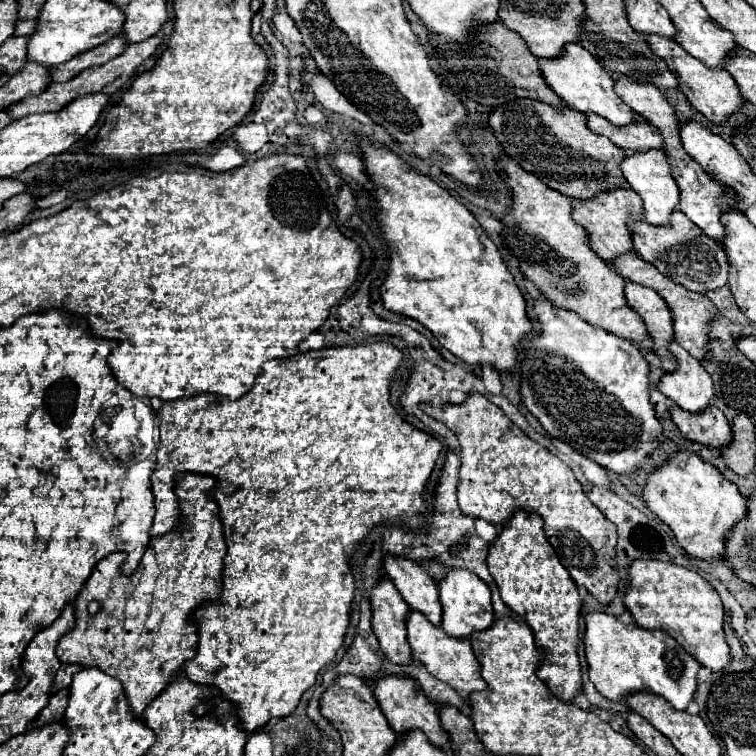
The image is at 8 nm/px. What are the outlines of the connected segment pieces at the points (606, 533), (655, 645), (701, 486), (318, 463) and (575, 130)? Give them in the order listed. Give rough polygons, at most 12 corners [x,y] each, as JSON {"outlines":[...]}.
{"outlines":[[[492,401],[422,405],[462,445],[462,513],[534,511],[602,605],[616,529],[572,469]],[[586,615],[590,681],[684,711],[700,663],[664,631]],[[692,451],[644,501],[692,557],[726,559],[748,497]],[[392,343],[150,399],[150,535],[218,477],[222,595],[184,675],[252,733],[344,643],[350,557],[442,451]],[[516,99],[488,125],[566,197],[628,187],[624,149],[586,113]]]}

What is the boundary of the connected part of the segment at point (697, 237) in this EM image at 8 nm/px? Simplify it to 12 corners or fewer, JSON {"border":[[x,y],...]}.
{"border":[[682,211],[628,225],[634,251],[694,293],[728,283],[722,245]]}

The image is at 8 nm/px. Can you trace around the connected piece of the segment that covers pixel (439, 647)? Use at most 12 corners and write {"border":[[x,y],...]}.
{"border":[[422,613],[406,619],[412,655],[468,699],[486,689],[468,639]]}

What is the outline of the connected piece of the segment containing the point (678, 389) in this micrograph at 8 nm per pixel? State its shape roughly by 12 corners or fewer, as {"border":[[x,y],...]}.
{"border":[[676,341],[668,349],[680,361],[658,389],[690,413],[716,399],[712,377]]}

